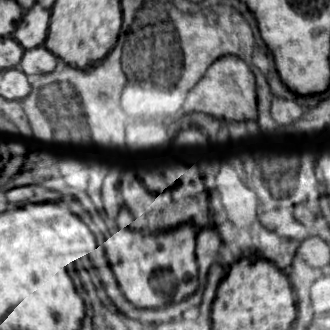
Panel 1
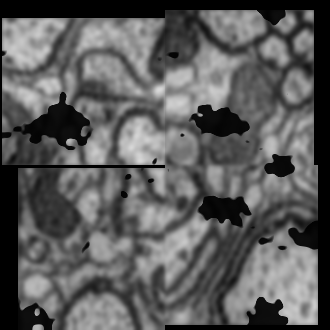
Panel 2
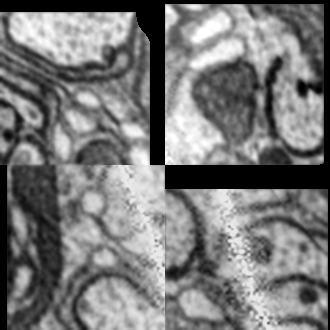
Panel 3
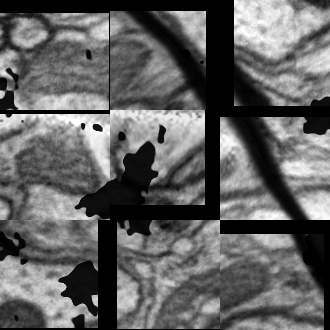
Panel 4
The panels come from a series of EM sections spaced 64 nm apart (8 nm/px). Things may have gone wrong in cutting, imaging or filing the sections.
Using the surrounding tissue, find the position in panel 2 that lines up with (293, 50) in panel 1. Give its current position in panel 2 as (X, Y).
(27, 33)

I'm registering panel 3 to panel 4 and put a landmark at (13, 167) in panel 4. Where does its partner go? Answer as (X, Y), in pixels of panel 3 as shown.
(247, 142)

